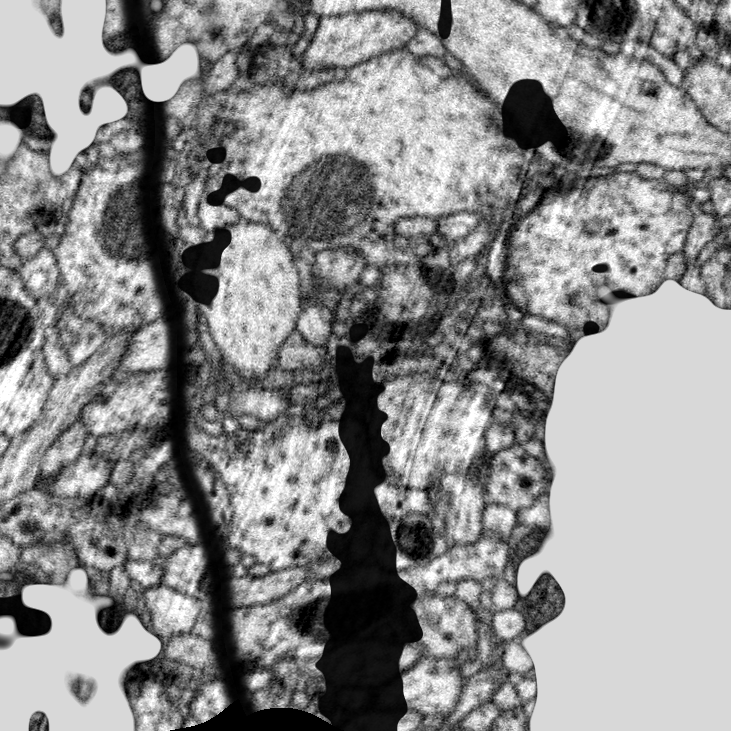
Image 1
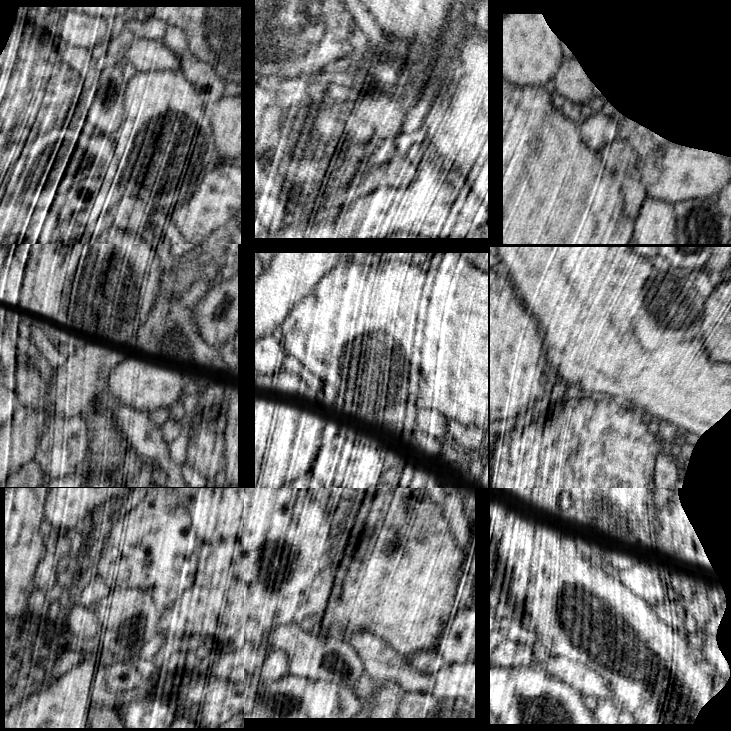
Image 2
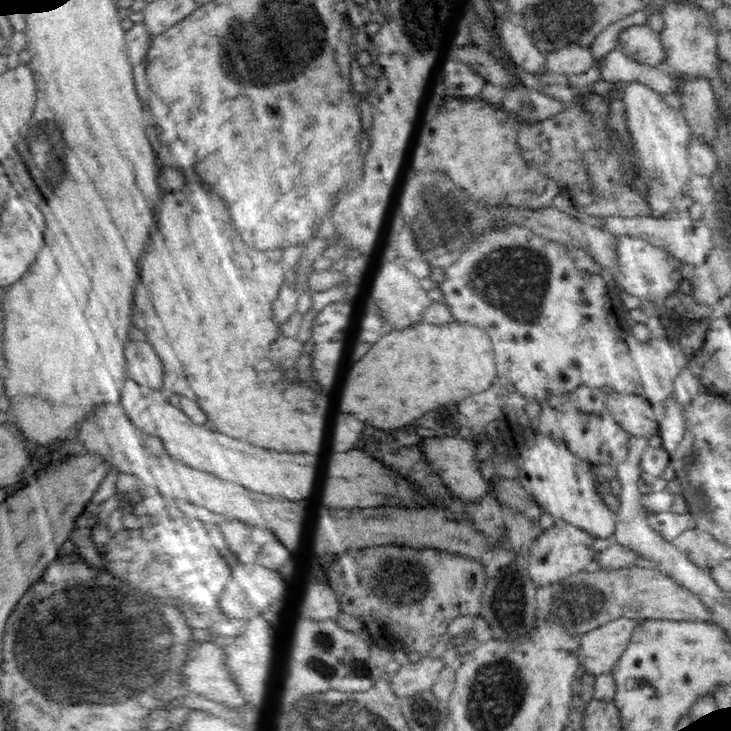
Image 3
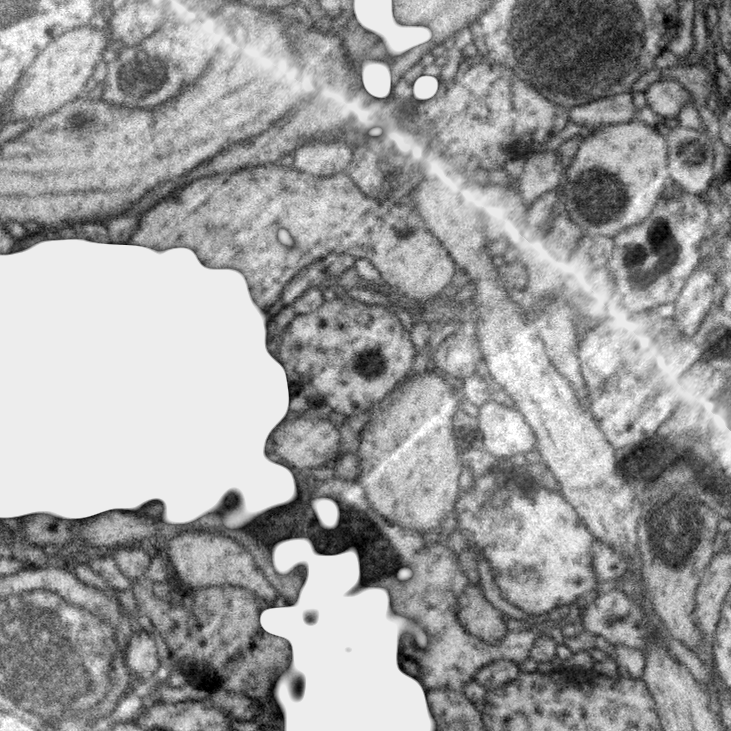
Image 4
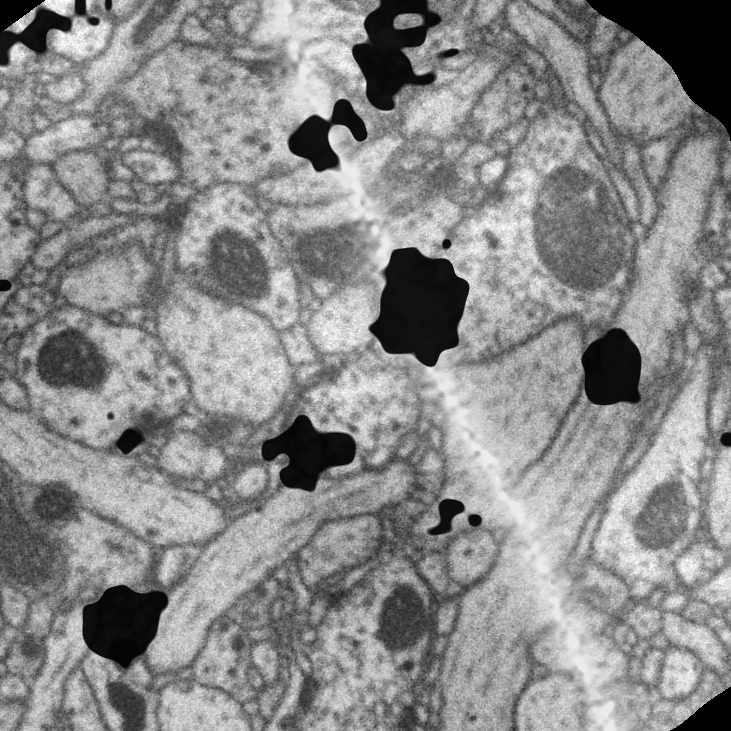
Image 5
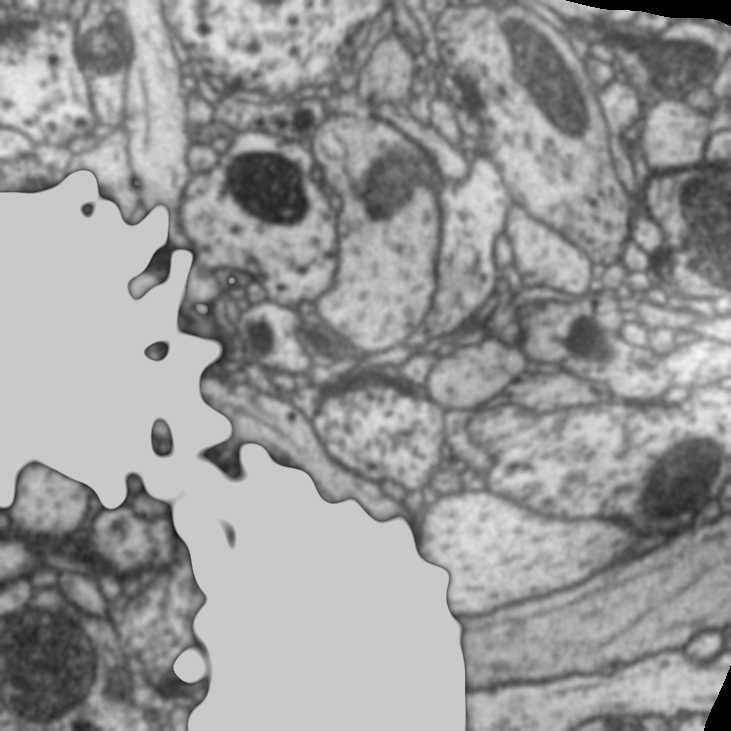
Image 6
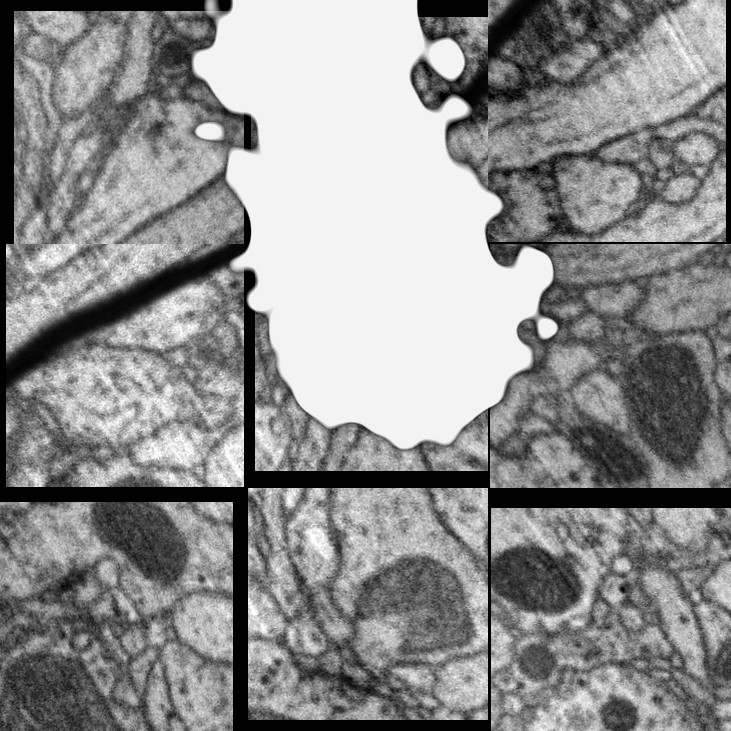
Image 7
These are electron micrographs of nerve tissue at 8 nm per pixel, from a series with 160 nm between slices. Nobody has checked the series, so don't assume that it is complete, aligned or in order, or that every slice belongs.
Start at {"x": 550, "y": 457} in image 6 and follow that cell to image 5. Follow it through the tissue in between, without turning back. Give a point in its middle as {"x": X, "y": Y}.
{"x": 551, "y": 239}

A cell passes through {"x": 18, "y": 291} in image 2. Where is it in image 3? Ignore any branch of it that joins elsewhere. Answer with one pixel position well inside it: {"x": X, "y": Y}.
{"x": 410, "y": 680}

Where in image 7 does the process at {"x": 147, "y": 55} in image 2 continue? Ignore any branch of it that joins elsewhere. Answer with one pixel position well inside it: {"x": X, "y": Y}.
{"x": 500, "y": 75}

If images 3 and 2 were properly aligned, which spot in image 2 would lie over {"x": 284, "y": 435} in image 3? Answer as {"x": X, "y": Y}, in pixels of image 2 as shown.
{"x": 324, "y": 308}

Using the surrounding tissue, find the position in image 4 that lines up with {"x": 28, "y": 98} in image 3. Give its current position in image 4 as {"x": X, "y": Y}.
{"x": 21, "y": 123}

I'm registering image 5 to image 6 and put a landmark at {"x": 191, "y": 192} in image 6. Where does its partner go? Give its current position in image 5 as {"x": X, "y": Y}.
{"x": 35, "y": 421}

